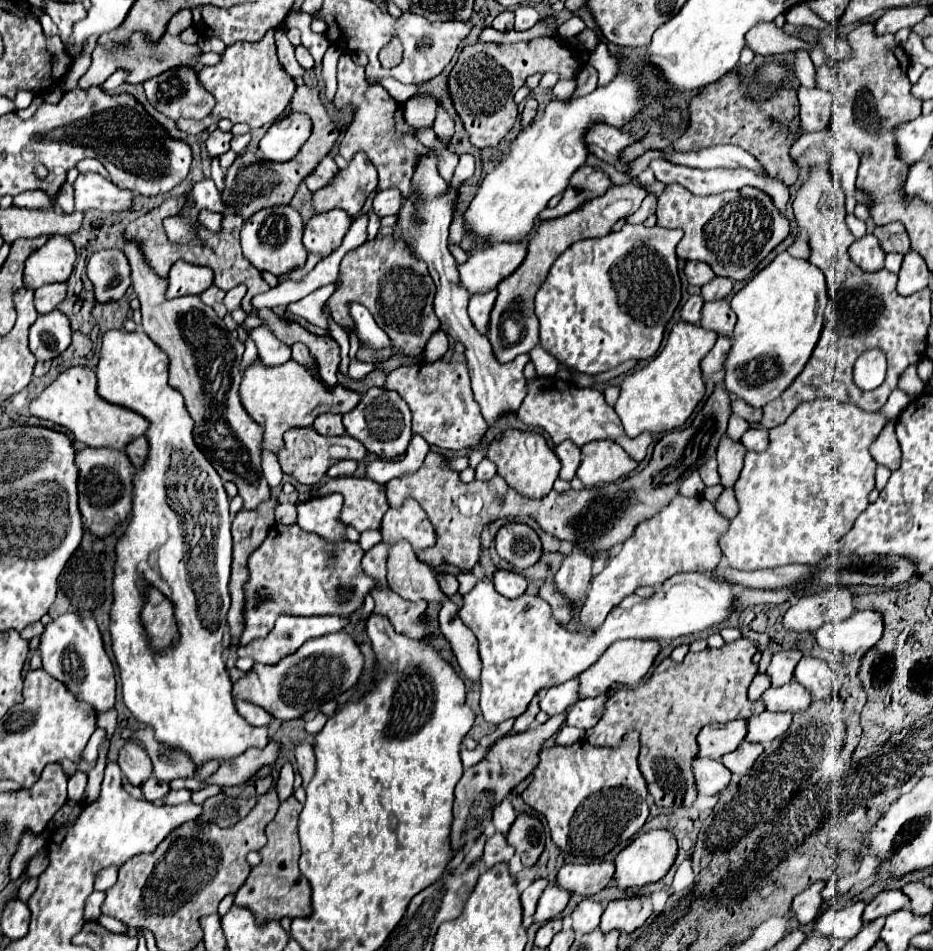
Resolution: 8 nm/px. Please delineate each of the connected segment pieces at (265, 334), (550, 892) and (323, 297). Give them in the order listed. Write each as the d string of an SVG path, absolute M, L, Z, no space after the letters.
M265 326L253 328L249 332L249 338L255 342L257 350L259 350L259 360L265 366L277 366L277 364L285 364L285 360L291 358L291 348L281 344Z
M547 886L545 892L541 894L539 902L537 902L537 910L533 914L535 922L547 922L551 918L555 918L569 902L569 896L563 888L557 886Z
M327 284L327 286L321 286L319 290L311 292L309 296L297 300L297 302L291 302L287 304L287 310L293 312L295 316L301 316L305 318L307 322L319 326L319 328L327 328L327 318L323 316L321 312L321 306L327 302L327 298L333 294L335 286L333 284Z

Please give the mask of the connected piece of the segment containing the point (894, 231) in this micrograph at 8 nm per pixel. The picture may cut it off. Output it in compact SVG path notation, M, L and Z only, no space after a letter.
M891 222L891 224L885 224L885 226L877 226L873 234L879 238L881 248L885 252L907 254L911 250L907 230L905 230L905 226L901 222Z

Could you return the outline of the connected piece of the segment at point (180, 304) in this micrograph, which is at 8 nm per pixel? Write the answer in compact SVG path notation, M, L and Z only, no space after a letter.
M127 242L123 250L131 264L133 288L141 300L143 330L153 342L161 346L163 352L167 352L171 360L169 384L173 384L173 388L177 388L185 398L185 406L195 422L193 436L197 448L205 454L223 480L235 482L245 508L255 510L259 504L271 498L271 492L261 470L261 426L245 412L239 398L239 366L243 344L231 332L227 332L217 312L203 304L199 296L167 300L167 280L149 270L135 242Z

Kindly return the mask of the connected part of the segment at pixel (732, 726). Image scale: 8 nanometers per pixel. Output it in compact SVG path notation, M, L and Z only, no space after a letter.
M729 720L725 724L709 724L705 728L701 728L701 732L697 734L697 758L713 758L719 760L723 754L733 752L741 740L745 738L745 720Z

